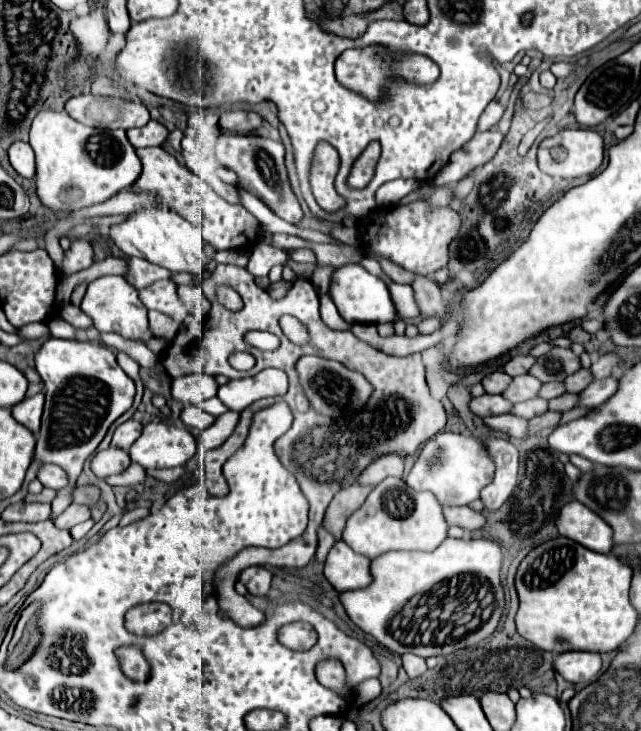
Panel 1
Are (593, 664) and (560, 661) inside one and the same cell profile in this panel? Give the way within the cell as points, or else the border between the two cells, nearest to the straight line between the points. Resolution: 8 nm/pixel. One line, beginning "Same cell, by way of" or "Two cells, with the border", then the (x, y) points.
Same cell, by way of (567, 668)

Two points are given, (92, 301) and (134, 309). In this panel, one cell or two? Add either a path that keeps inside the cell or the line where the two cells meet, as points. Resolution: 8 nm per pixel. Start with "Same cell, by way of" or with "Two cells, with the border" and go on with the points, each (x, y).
Same cell, by way of (115, 301)

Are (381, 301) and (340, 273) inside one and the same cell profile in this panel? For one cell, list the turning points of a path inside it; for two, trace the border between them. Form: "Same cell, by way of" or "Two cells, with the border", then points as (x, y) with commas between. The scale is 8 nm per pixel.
Same cell, by way of (354, 272)

